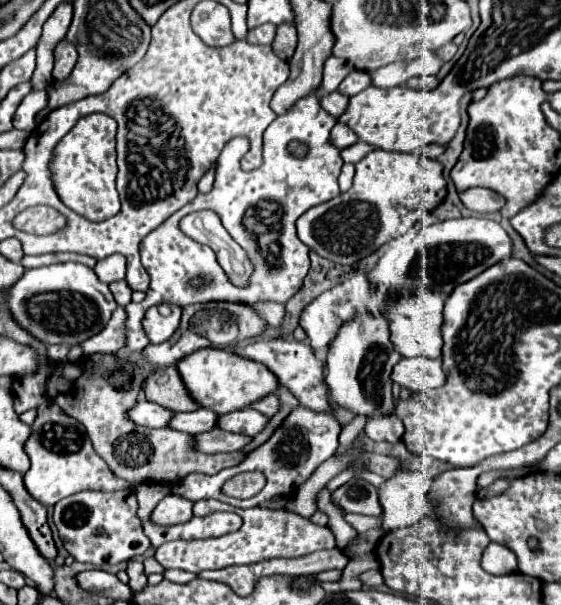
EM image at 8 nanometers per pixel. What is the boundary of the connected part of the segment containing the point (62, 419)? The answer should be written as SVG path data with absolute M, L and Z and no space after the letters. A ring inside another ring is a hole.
M46 401L38 407L38 417L32 423L32 435L26 441L26 453L30 457L30 469L24 475L24 485L28 493L44 505L56 505L60 499L80 491L134 489L132 483L116 477L108 469L106 461L96 455L82 423L70 419L54 401Z

